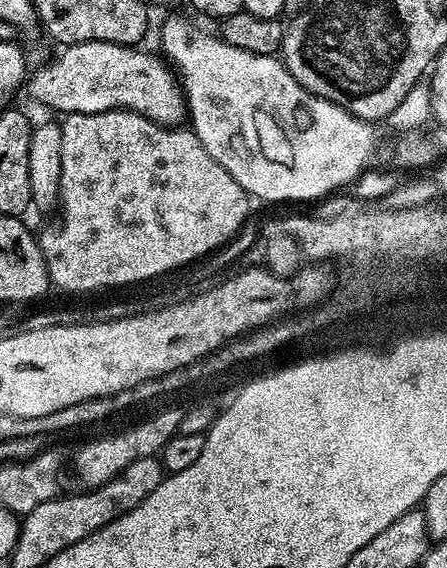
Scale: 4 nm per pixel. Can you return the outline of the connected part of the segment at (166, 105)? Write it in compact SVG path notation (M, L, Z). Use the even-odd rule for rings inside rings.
M90 41L66 46L48 65L32 72L25 90L39 105L60 109L60 114L100 113L128 109L145 115L158 125L180 124L185 117L185 98L179 78L162 56L142 53L142 48Z

